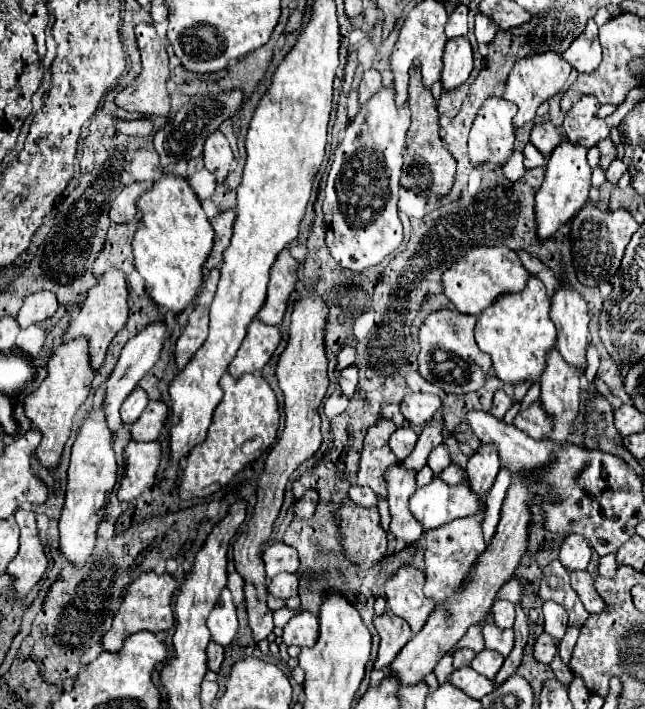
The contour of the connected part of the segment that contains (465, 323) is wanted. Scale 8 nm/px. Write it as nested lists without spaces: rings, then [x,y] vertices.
[[[444,308],[430,314],[420,328],[420,376],[448,394],[466,394],[480,390],[492,364],[490,356],[486,356],[486,352],[482,352],[474,340],[474,326],[476,316],[462,314],[458,310]]]

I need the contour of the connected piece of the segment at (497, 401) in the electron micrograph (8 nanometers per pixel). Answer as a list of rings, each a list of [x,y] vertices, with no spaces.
[[[504,388],[496,390],[494,394],[494,404],[492,404],[492,410],[490,414],[494,414],[498,420],[502,420],[502,416],[512,408],[512,398],[508,396],[508,392]]]

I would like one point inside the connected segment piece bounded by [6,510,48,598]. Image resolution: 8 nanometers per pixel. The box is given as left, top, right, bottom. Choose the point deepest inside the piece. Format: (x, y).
(28, 567)

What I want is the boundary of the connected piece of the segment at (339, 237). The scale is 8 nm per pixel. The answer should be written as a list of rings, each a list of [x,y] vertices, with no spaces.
[[[382,88],[374,100],[360,106],[356,118],[348,124],[336,146],[326,184],[324,222],[326,246],[332,258],[346,270],[362,272],[400,250],[404,236],[396,202],[404,170],[408,126],[408,106],[396,108],[394,90]]]

